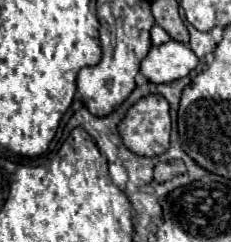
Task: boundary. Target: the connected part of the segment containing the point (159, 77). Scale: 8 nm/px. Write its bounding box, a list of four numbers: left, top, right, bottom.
[140,41,198,83]

